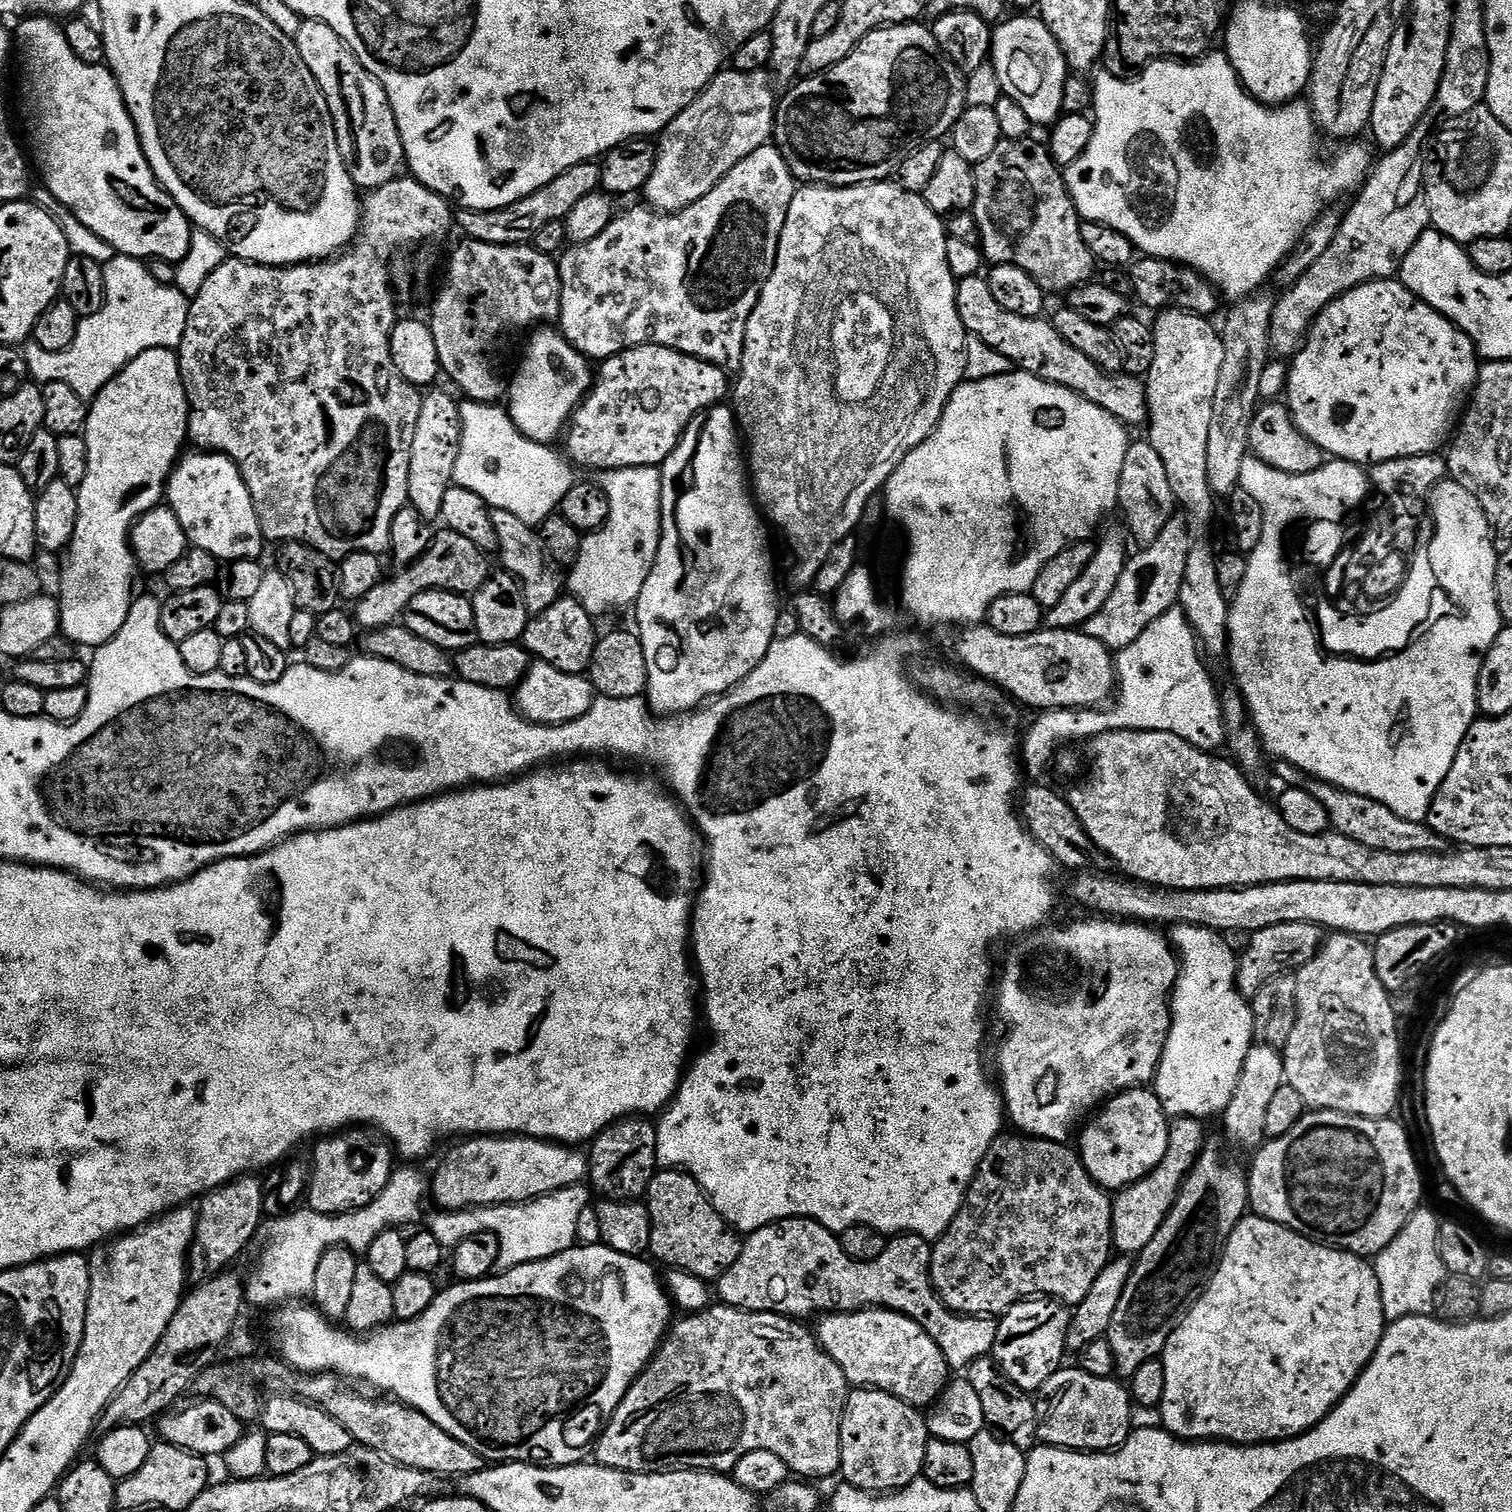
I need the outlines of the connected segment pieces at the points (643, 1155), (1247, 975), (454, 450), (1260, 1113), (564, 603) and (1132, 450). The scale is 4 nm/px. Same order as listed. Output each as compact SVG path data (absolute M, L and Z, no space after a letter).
M639 1115L626 1116L605 1128L587 1149L587 1179L605 1200L640 1200L647 1197L650 1182L656 1177L656 1124Z
M1286 922L1282 926L1270 926L1247 937L1248 945L1239 953L1236 966L1236 985L1245 998L1251 998L1275 976L1295 973L1319 952L1326 939L1325 929L1306 922Z
M429 391L424 396L422 410L418 414L418 426L414 426L414 442L410 442L410 474L408 475L408 504L430 522L440 520L442 502L446 490L454 486L454 466L458 466L458 450L462 442L460 404L448 392Z
M1263 1042L1253 1046L1242 1066L1238 1090L1234 1090L1230 1106L1222 1113L1224 1132L1228 1135L1230 1143L1237 1144L1240 1148L1252 1148L1251 1150L1259 1149L1265 1143L1266 1114L1270 1111L1270 1101L1285 1082L1284 1057L1281 1049L1272 1048Z
M571 594L561 595L550 610L535 613L529 619L522 637L524 649L541 664L554 666L554 670L562 670L562 674L585 675L592 665L598 631L597 621L589 614Z
M1147 442L1129 443L1126 450L1126 462L1122 462L1122 478L1120 479L1119 515L1124 515L1128 523L1127 535L1137 540L1137 545L1146 546L1162 534L1166 522L1172 519L1177 511L1176 499L1170 490L1170 478L1166 478L1166 466L1162 466L1162 458L1158 458L1158 450Z

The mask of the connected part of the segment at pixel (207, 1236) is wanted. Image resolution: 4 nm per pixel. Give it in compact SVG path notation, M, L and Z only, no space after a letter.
M245 1174L229 1184L223 1184L207 1193L199 1201L196 1216L196 1237L188 1253L188 1274L193 1281L203 1282L211 1276L231 1269L232 1264L257 1239L260 1226L264 1223L264 1198L266 1184L259 1175Z

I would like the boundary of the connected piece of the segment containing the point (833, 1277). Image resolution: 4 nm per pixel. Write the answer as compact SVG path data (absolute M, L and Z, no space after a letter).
M791 1216L789 1220L776 1220L772 1224L751 1233L744 1240L742 1254L738 1254L738 1262L722 1274L718 1282L720 1296L729 1308L740 1308L743 1312L776 1312L789 1318L805 1318L811 1312L819 1314L835 1314L837 1312L859 1312L865 1308L887 1308L890 1312L900 1312L908 1316L942 1350L944 1361L949 1369L967 1370L978 1358L992 1356L992 1347L996 1341L997 1321L982 1316L962 1316L959 1312L951 1312L941 1302L940 1297L932 1291L930 1262L932 1261L932 1244L921 1236L900 1234L889 1239L888 1249L874 1262L858 1262L851 1260L842 1250L840 1237L822 1226L816 1220L806 1216Z

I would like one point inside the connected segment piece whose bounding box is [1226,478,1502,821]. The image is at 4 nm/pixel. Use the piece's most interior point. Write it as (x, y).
(1382, 712)

